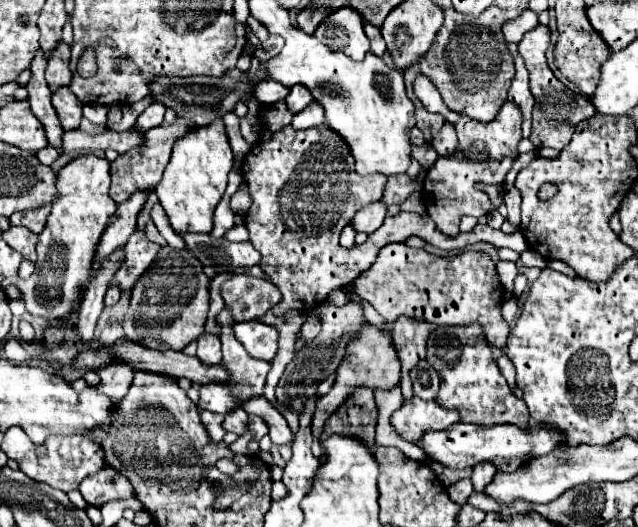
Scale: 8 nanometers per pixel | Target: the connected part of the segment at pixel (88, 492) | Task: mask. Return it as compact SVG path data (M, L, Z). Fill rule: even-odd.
M104 465L102 471L92 475L92 479L86 477L86 481L82 481L80 493L84 495L88 505L100 507L102 503L108 503L112 499L130 499L130 497L134 497L136 491L134 491L132 483L128 481L128 477L124 477L122 473L118 473L112 467Z

